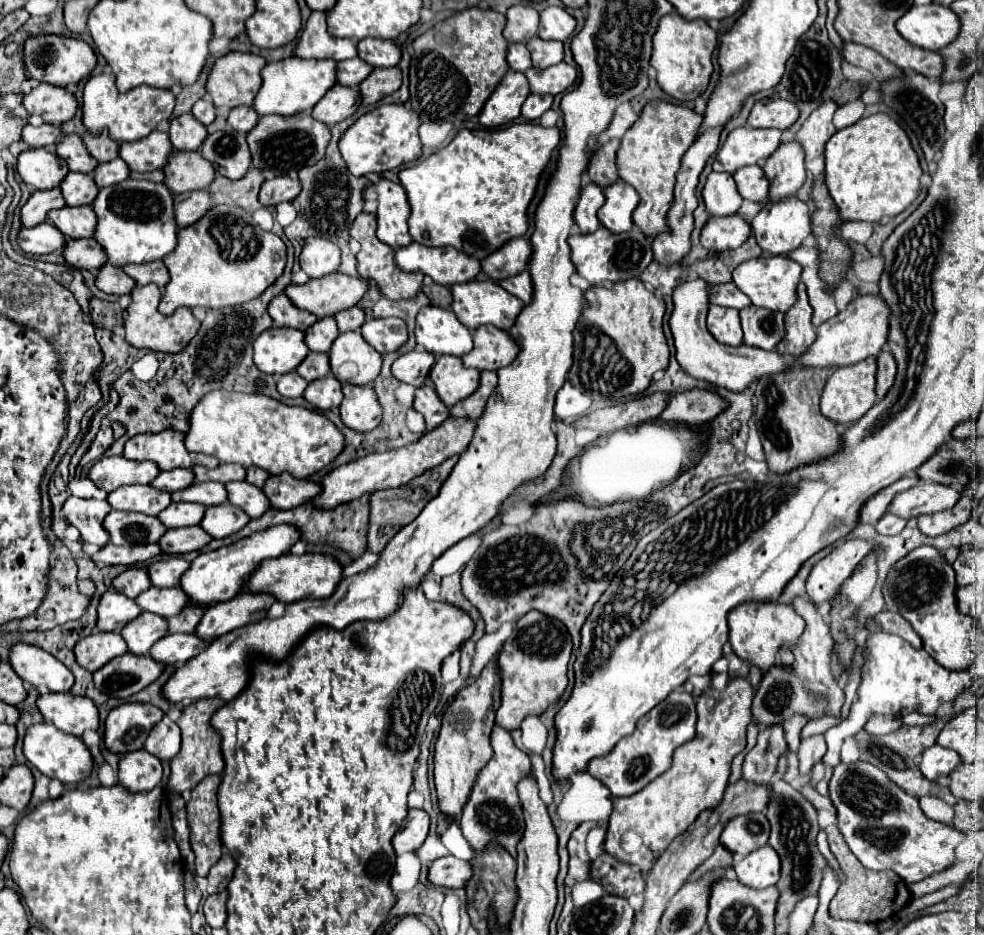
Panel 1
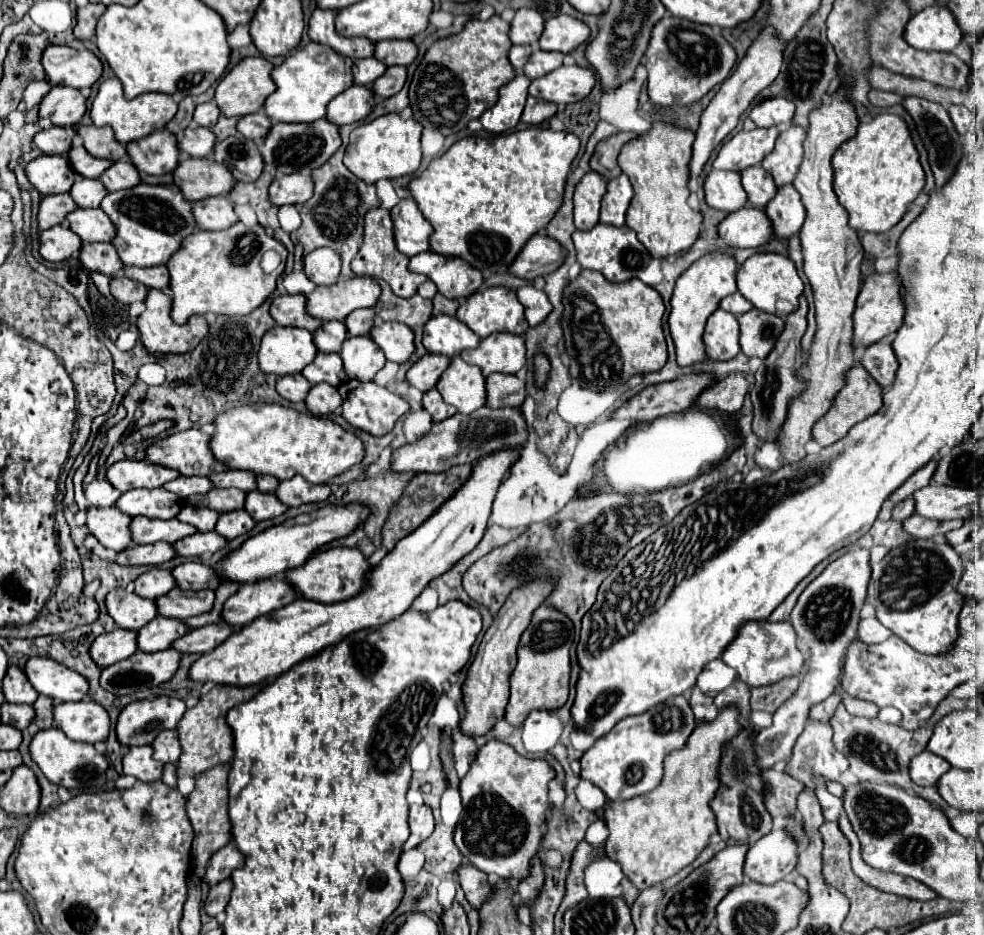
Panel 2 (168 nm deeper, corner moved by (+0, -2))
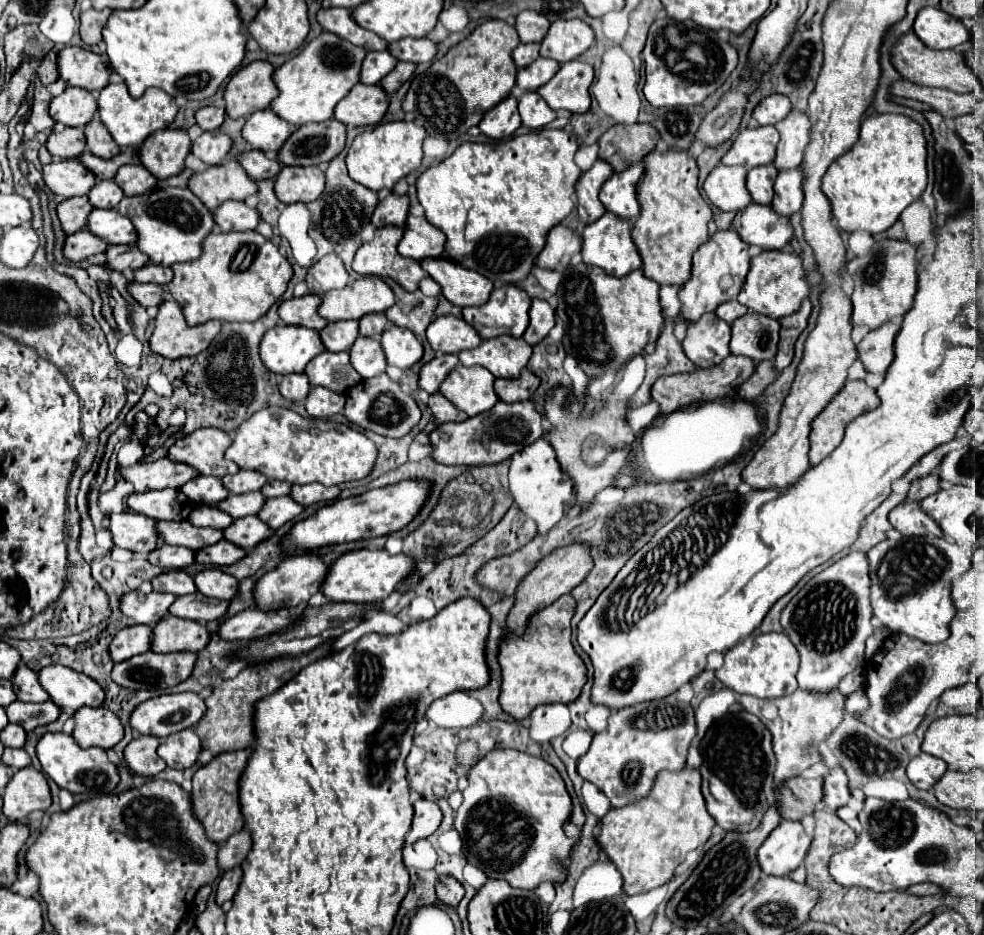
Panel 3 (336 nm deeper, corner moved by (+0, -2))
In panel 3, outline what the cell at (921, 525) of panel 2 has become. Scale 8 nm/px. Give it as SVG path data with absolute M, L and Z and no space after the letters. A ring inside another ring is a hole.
M919 502L898 504L888 520L902 536L942 536L942 528L920 510Z

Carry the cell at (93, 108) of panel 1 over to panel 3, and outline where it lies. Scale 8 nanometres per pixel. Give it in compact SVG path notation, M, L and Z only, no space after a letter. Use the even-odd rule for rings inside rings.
M108 84L98 98L98 114L118 146L140 146L152 132L168 128L176 118L178 106L164 90L146 90L140 98L130 98L126 84Z

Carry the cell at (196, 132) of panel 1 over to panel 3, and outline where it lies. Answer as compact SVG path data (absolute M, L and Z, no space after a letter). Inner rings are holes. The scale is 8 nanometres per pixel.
M202 132L202 136L198 136L192 142L192 154L198 156L204 164L220 164L226 154L230 152L232 140L222 134L222 132Z

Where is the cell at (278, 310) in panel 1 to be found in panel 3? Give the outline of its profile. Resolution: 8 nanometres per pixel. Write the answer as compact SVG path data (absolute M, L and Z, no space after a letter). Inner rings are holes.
M306 294L302 298L290 298L280 302L278 314L284 324L322 330L328 322L322 316L318 316L318 306L320 306L320 298L314 294Z

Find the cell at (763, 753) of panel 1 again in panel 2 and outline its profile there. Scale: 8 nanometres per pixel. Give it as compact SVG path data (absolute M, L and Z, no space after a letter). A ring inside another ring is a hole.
M854 546L852 550L830 562L826 570L818 578L814 578L800 594L794 610L790 612L790 624L794 626L798 638L806 644L808 670L794 696L790 696L790 700L784 702L774 712L772 726L758 732L756 752L762 770L774 766L774 762L792 754L792 746L808 722L810 708L814 704L824 702L840 686L846 650L858 638L860 610L866 602L868 582L870 582L870 552Z

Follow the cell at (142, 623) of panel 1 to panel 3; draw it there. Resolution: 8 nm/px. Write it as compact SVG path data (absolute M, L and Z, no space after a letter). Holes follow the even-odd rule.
M166 614L152 628L152 650L154 652L182 652L192 650L198 652L210 640L208 628L194 622Z

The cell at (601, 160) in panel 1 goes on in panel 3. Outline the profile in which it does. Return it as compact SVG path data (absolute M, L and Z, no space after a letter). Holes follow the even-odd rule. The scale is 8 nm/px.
M614 124L598 140L598 146L600 146L598 158L608 162L614 168L614 172L622 172L634 162L640 162L648 152L652 152L658 138L660 134L650 124Z

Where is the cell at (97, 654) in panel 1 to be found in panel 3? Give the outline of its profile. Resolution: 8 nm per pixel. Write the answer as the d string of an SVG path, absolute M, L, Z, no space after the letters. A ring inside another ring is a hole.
M132 624L122 628L110 642L110 658L114 662L122 662L128 660L130 656L136 654L144 654L146 650L150 650L150 626L142 626L142 624Z

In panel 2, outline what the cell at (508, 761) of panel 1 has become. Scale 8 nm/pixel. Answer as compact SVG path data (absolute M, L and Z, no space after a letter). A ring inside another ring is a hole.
M490 740L478 752L468 774L460 780L462 814L456 824L454 844L472 860L472 864L502 880L524 880L530 860L542 844L540 826L546 822L550 808L548 782L556 778L554 768L546 760L530 760L500 740Z

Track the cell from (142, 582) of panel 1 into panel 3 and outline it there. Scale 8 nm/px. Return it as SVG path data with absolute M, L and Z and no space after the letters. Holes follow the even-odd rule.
M168 570L168 572L162 572L160 576L156 576L152 580L152 588L156 592L170 592L170 594L176 594L176 596L196 592L194 580L192 580L192 576L186 570Z

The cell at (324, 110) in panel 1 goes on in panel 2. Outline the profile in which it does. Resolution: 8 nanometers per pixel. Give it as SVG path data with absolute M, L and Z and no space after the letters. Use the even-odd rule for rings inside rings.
M354 84L350 86L350 90L344 90L342 94L338 94L334 102L330 102L326 118L336 126L360 122L374 110L374 104L376 100L374 100L372 88Z

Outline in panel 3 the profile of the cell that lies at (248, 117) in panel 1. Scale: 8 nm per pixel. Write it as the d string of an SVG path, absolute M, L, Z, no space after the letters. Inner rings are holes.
M270 108L254 112L244 128L242 128L242 136L248 144L252 144L252 148L258 148L262 152L276 152L282 142L286 142L286 138L292 134L294 126L290 126L288 122L284 122L282 118L278 118Z

